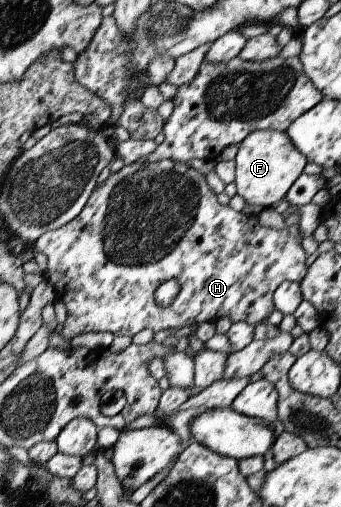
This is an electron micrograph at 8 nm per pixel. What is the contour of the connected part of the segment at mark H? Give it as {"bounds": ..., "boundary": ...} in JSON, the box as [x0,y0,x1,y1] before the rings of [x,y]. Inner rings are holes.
{"bounds":[35,159,309,341],"boundary":[[[162,159],[153,163],[136,161],[131,165],[126,165],[118,172],[112,172],[101,186],[97,186],[93,190],[83,211],[73,221],[56,230],[45,232],[35,242],[35,252],[43,253],[49,260],[48,268],[45,271],[45,280],[53,284],[56,300],[65,304],[68,311],[68,318],[64,323],[61,335],[69,341],[78,335],[90,332],[111,332],[114,336],[134,337],[135,334],[146,328],[150,328],[156,333],[166,329],[182,329],[192,324],[216,323],[224,316],[230,317],[233,323],[244,321],[253,327],[266,321],[275,310],[272,300],[275,290],[286,281],[299,284],[303,281],[308,272],[306,260],[309,255],[303,249],[302,239],[304,237],[298,225],[286,226],[283,230],[273,230],[273,228],[261,226],[258,217],[257,215],[247,216],[243,212],[235,212],[233,208],[219,204],[218,195],[208,186],[205,175],[194,170],[187,163],[170,159]],[[172,278],[177,279],[181,291],[170,306],[161,308],[155,302],[154,292],[163,282]]]}

